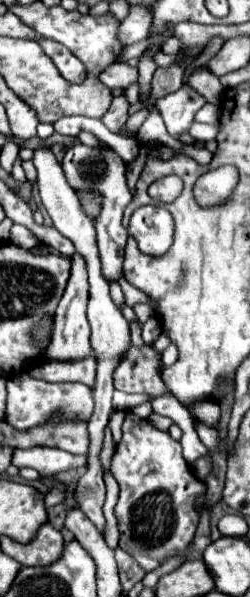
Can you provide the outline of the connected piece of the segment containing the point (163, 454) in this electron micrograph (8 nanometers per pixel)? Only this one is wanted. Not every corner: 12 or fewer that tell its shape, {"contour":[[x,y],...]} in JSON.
{"contour":[[125,416],[111,460],[119,546],[145,572],[191,544],[207,484]]}

